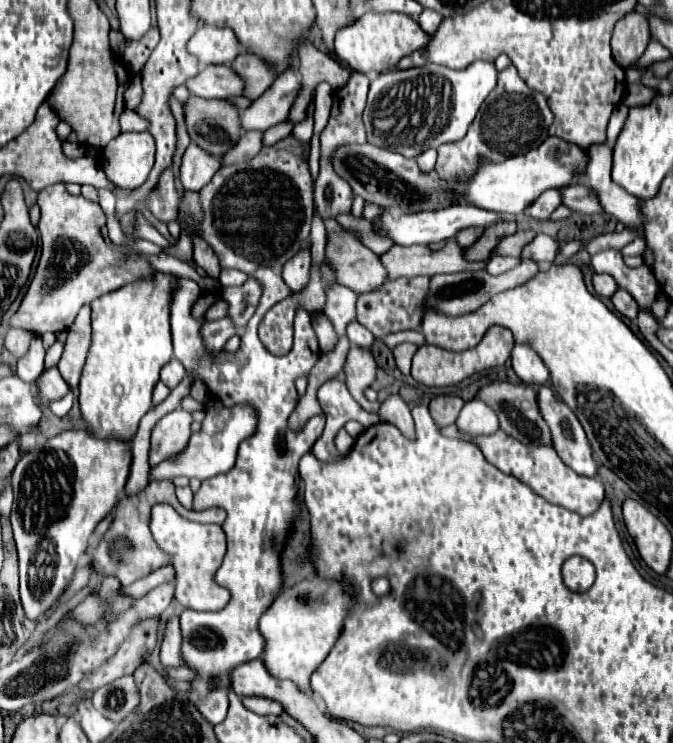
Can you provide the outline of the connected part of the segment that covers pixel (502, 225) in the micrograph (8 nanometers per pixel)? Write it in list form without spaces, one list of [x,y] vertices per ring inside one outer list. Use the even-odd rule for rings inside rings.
[[[499,221],[499,223],[493,223],[493,225],[489,225],[483,231],[483,235],[471,247],[465,247],[463,249],[463,257],[467,261],[485,261],[485,259],[489,259],[489,255],[497,247],[497,243],[503,237],[513,235],[515,231],[517,231],[517,223],[515,221]]]

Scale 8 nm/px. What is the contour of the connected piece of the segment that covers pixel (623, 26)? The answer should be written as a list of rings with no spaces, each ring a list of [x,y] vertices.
[[[639,13],[625,15],[615,25],[615,31],[611,37],[615,63],[619,63],[619,67],[629,67],[643,55],[649,41],[651,41],[651,33],[649,33],[647,19]]]

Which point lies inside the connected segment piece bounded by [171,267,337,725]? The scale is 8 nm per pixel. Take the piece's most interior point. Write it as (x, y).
(258, 494)

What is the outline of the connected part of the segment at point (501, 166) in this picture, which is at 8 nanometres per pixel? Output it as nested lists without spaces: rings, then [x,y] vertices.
[[[547,137],[545,143],[525,155],[515,155],[501,163],[483,161],[479,165],[477,175],[467,183],[461,197],[463,201],[473,203],[477,207],[503,213],[503,217],[515,217],[523,209],[527,209],[543,191],[569,187],[587,167],[587,159],[587,151],[579,145],[567,143],[559,137]]]

